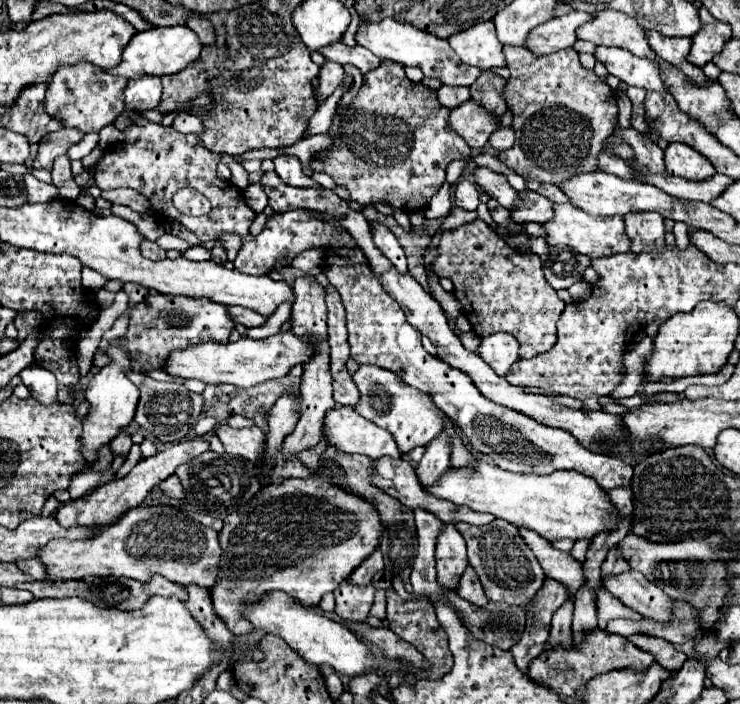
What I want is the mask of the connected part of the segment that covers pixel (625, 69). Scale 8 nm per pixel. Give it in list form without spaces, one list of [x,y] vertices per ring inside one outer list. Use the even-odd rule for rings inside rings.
[[[596,46],[594,56],[606,66],[606,70],[612,76],[620,78],[628,86],[658,90],[658,92],[666,90],[658,74],[658,62],[652,62],[648,58],[638,58],[638,56],[632,56],[628,50],[610,48],[610,46]]]

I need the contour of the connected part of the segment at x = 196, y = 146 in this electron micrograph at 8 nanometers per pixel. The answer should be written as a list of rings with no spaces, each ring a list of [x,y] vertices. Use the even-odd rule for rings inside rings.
[[[124,112],[124,116],[132,118],[132,126],[124,130],[126,142],[110,148],[102,160],[96,164],[96,186],[100,190],[114,190],[114,188],[132,188],[144,194],[152,202],[152,212],[156,212],[162,220],[170,218],[184,224],[192,230],[202,242],[216,240],[222,234],[240,234],[246,236],[248,228],[254,220],[254,212],[246,206],[244,194],[226,180],[216,176],[216,166],[220,162],[220,154],[208,152],[198,140],[196,134],[180,134],[172,126],[164,128],[160,124],[148,122],[144,118],[136,118],[134,112]],[[180,188],[194,188],[200,190],[210,202],[212,210],[206,216],[186,216],[180,214],[172,204],[172,192]]]

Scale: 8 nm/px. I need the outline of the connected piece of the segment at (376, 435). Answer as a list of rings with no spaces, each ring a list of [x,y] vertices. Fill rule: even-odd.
[[[338,406],[324,416],[324,436],[338,452],[362,454],[368,458],[400,458],[400,450],[388,430],[356,414],[350,406]]]

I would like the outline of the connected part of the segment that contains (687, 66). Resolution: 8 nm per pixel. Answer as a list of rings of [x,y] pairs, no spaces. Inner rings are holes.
[[[646,30],[646,38],[648,38],[648,44],[650,48],[660,56],[664,58],[666,62],[670,62],[672,66],[676,66],[680,72],[684,72],[690,80],[694,82],[704,82],[706,76],[702,70],[698,70],[696,66],[692,66],[686,56],[690,52],[690,38],[670,38],[670,36],[664,36],[656,30]]]

